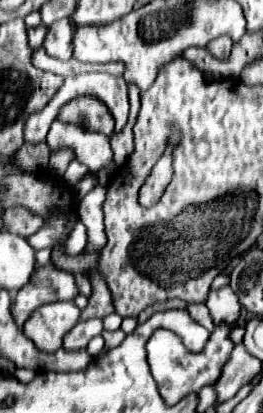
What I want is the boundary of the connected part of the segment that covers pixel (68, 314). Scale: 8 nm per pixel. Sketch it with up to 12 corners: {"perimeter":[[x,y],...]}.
{"perimeter":[[73,302],[45,304],[29,316],[25,336],[43,352],[61,348],[77,326]]}

